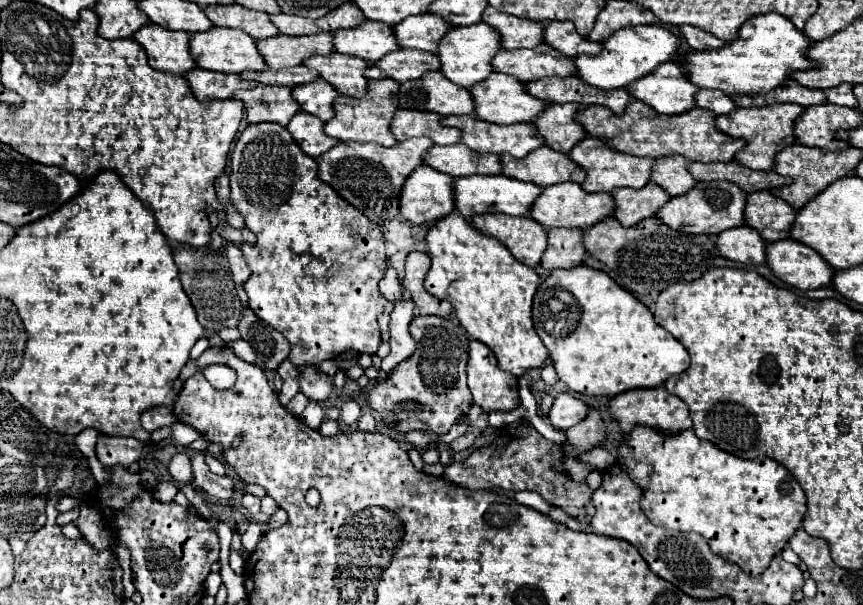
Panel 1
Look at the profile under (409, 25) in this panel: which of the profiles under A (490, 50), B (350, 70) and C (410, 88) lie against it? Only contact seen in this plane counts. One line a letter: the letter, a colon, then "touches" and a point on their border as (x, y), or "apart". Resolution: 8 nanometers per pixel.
A: touches (443, 37)
B: apart
C: apart

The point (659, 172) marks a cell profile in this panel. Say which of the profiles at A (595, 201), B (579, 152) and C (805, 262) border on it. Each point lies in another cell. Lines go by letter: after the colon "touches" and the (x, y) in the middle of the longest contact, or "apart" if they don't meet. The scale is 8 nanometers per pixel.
A: apart
B: touches (651, 171)
C: apart

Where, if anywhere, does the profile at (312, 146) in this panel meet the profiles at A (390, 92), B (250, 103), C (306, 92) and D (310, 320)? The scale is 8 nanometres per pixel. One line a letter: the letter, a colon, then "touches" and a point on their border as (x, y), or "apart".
A: touches (328, 134)
B: touches (292, 116)
C: touches (313, 115)
D: touches (299, 145)

